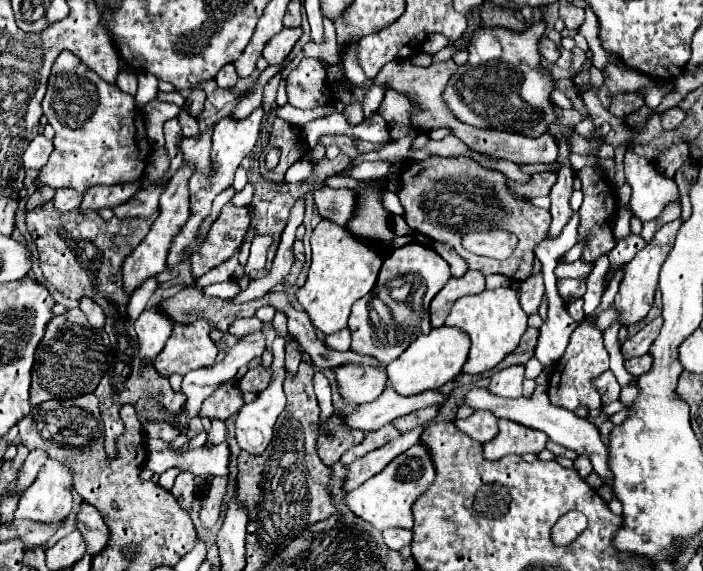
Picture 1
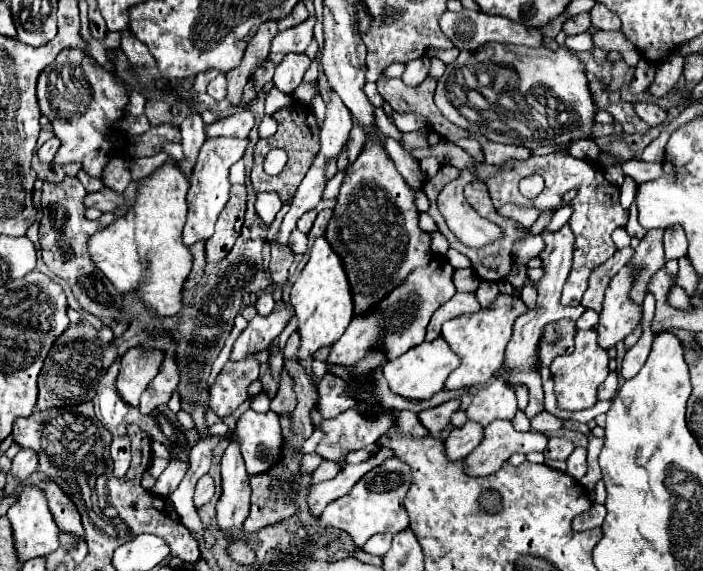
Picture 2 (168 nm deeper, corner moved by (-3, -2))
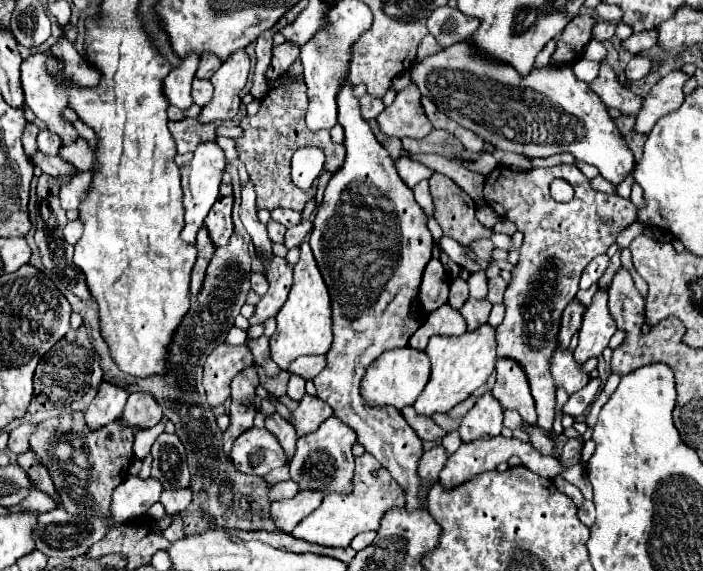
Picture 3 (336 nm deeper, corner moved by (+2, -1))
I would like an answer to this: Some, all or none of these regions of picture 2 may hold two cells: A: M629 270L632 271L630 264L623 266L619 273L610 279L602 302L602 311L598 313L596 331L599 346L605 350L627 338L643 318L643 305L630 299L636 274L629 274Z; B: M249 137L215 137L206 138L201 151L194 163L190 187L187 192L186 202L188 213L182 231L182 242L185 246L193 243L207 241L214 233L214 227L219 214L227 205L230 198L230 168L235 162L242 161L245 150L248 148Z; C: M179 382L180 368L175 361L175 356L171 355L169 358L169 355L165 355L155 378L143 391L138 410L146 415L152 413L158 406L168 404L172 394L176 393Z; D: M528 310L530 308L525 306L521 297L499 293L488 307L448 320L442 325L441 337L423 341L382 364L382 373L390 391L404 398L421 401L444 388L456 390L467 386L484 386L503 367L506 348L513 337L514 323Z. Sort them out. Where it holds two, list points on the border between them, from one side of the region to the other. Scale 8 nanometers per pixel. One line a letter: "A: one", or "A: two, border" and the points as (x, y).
A: one
B: one
C: one
D: two, border (441, 337), (460, 358), (460, 363), (446, 377), (444, 381), (445, 387)

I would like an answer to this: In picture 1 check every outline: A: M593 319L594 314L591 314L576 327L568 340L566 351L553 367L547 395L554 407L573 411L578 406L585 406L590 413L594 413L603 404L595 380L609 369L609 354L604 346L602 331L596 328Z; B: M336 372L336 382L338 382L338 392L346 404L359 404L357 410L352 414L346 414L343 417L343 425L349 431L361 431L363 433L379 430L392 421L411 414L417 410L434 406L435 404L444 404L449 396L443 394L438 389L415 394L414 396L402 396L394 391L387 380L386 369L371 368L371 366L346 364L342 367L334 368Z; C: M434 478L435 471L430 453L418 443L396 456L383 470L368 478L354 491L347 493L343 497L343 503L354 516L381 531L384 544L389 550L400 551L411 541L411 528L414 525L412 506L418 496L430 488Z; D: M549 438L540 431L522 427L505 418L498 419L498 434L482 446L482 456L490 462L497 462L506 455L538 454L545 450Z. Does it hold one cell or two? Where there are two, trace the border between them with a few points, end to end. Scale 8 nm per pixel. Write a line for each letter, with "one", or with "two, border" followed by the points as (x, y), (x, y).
A: one
B: two, border (388, 384), (377, 397), (360, 405)
C: two, border (410, 530), (394, 526), (381, 531)
D: one

